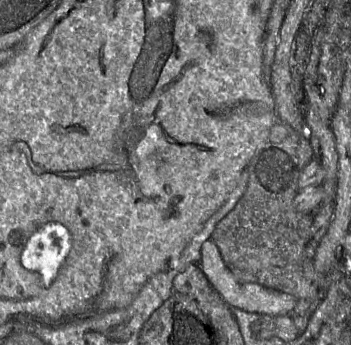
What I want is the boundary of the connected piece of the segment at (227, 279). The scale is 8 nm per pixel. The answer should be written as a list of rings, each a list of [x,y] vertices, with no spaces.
[[[212,238],[202,244],[202,257],[199,263],[203,273],[212,287],[220,294],[222,299],[230,306],[247,312],[266,314],[270,316],[290,315],[297,304],[295,296],[263,286],[253,282],[238,280],[223,260],[221,252]]]

